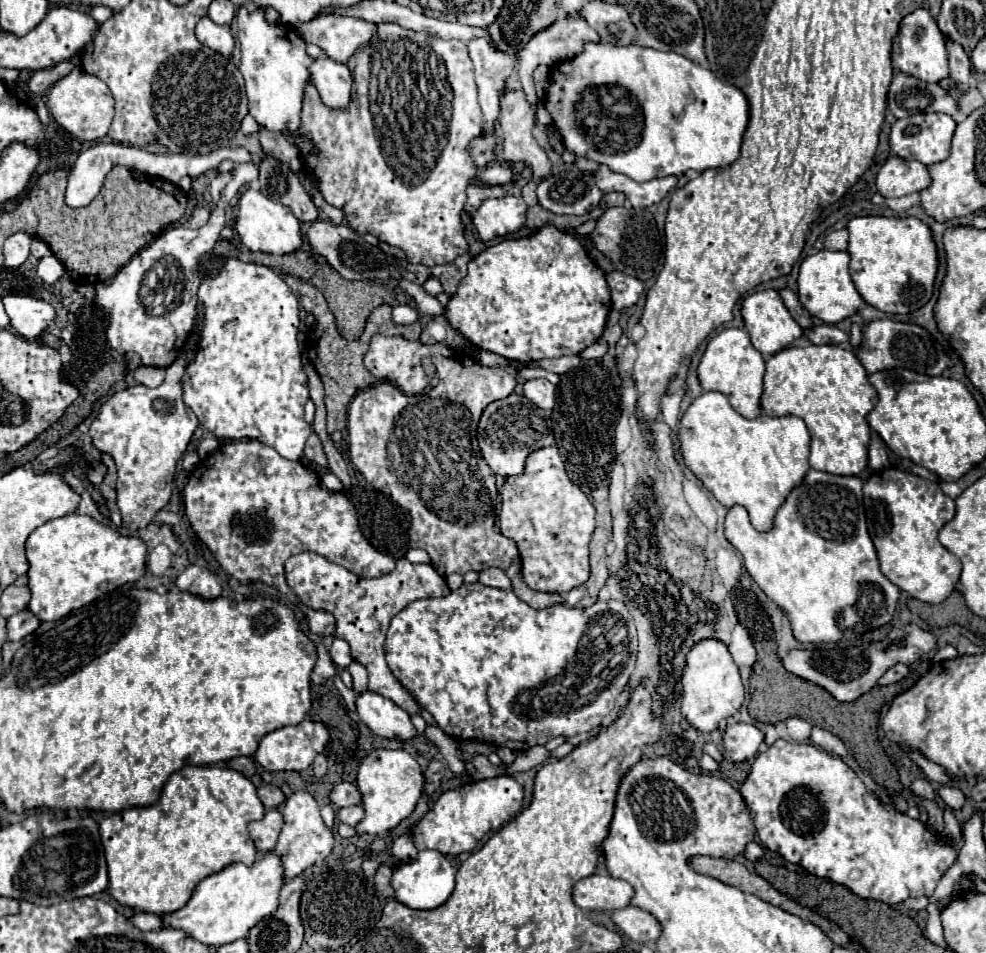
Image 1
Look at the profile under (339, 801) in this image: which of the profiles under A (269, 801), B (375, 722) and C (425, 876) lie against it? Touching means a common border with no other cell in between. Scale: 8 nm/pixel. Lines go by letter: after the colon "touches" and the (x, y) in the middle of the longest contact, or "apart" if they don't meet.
A: apart
B: apart
C: apart

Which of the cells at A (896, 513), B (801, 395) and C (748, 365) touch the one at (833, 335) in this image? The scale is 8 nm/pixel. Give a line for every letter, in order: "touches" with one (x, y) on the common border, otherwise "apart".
A: apart
B: touches (822, 344)
C: apart

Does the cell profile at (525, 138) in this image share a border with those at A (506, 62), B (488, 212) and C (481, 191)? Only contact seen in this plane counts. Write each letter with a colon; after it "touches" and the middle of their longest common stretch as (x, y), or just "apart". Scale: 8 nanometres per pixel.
A: touches (499, 107)
B: touches (523, 199)
C: apart

